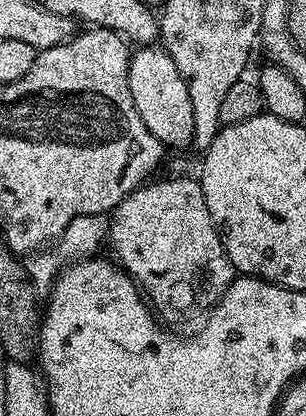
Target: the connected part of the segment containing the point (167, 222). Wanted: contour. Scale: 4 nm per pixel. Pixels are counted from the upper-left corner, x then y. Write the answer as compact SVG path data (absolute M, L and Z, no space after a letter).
M173 177L170 181L150 180L132 189L117 204L107 225L107 241L117 252L116 260L151 302L151 309L162 322L181 321L197 308L208 310L217 304L232 283L235 270L225 254L221 235L213 224L207 199L201 190L200 180Z

